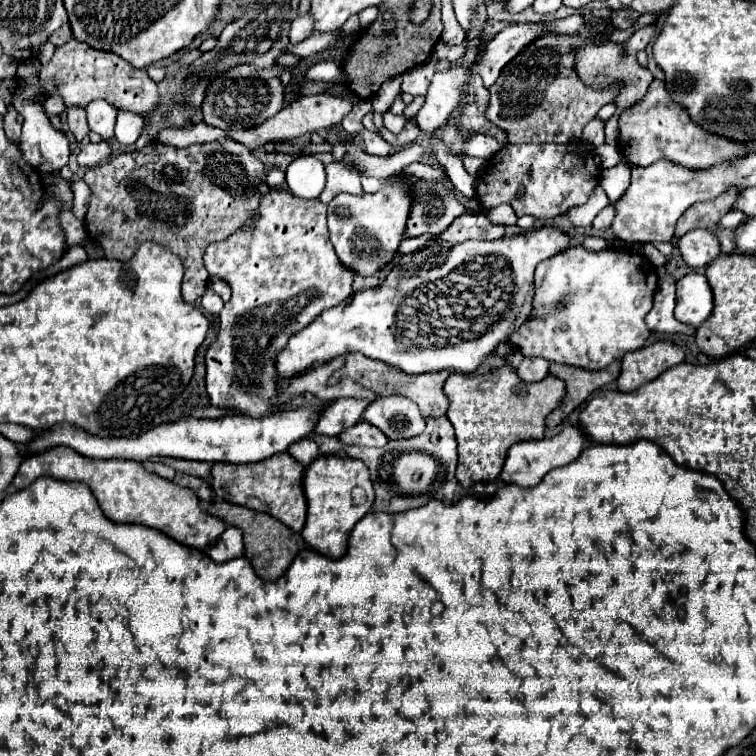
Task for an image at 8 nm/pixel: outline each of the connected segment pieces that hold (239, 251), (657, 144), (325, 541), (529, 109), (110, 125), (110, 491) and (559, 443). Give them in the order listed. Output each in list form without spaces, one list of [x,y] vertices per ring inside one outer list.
[[[270,189],[270,193],[262,197],[260,219],[256,225],[236,231],[224,241],[210,243],[204,265],[210,277],[224,279],[232,289],[232,297],[220,313],[218,337],[206,351],[206,393],[210,403],[248,417],[270,415],[278,399],[278,387],[286,385],[276,375],[276,355],[286,347],[288,339],[310,325],[320,311],[330,309],[352,295],[356,271],[340,263],[334,253],[326,229],[326,203],[320,199],[304,201],[282,189]]]
[[[654,79],[648,87],[648,93],[642,101],[628,107],[620,119],[620,135],[618,135],[618,149],[622,159],[634,165],[652,165],[658,159],[666,159],[678,163],[688,169],[708,169],[720,163],[730,163],[736,159],[744,159],[752,149],[746,143],[736,143],[722,135],[712,135],[704,131],[698,123],[694,123],[688,111],[674,103],[662,79]]]
[[[320,455],[314,463],[306,467],[304,493],[308,501],[308,517],[302,529],[304,541],[312,549],[332,559],[344,557],[348,547],[348,537],[354,525],[372,509],[372,503],[374,503],[374,487],[370,481],[368,467],[360,459]]]
[[[594,17],[592,21],[586,21],[584,29],[576,35],[564,35],[564,33],[554,33],[554,35],[544,35],[530,45],[526,45],[500,73],[496,83],[492,85],[492,97],[490,97],[490,107],[486,111],[488,119],[502,127],[508,133],[510,143],[570,143],[570,141],[580,141],[584,125],[596,117],[596,113],[606,105],[612,103],[620,91],[624,89],[622,81],[614,81],[606,87],[594,87],[586,85],[580,75],[576,73],[576,57],[578,49],[592,43],[608,43],[606,33],[616,31],[612,23],[608,23],[604,17]]]
[[[96,99],[86,105],[86,113],[88,113],[90,131],[102,135],[104,139],[114,137],[114,125],[116,125],[116,113],[118,113],[116,107],[112,107],[102,99]]]
[[[52,447],[42,453],[28,455],[22,461],[12,483],[16,489],[26,489],[38,477],[52,477],[60,481],[82,481],[92,489],[104,515],[110,521],[146,525],[194,549],[206,549],[226,529],[222,519],[216,519],[200,509],[200,499],[190,487],[182,487],[176,485],[174,481],[158,477],[156,473],[148,473],[140,461],[92,459],[76,453],[70,447]]]
[[[568,425],[558,435],[550,437],[550,439],[520,441],[520,443],[516,443],[508,449],[508,457],[506,457],[506,463],[504,463],[504,469],[502,469],[500,477],[506,483],[516,483],[516,485],[522,485],[522,487],[534,487],[542,481],[542,477],[548,471],[552,471],[556,467],[562,467],[562,465],[568,465],[588,445],[590,445],[590,439],[588,439],[588,435],[584,435],[580,425]]]

